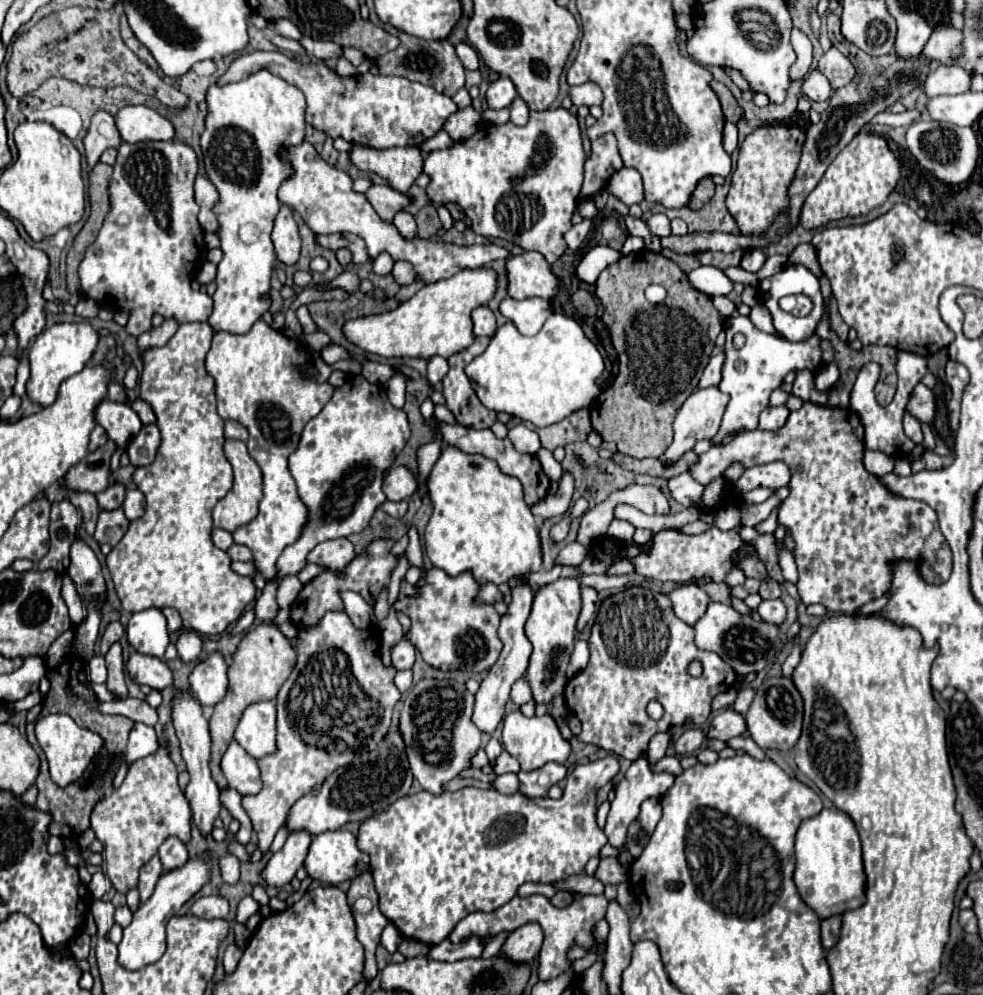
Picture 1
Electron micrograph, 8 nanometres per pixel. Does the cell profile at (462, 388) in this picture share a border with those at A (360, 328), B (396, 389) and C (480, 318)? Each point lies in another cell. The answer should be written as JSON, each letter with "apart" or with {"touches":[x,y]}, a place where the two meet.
{"A":{"touches":[462,349]},"B":"apart","C":{"touches":[483,336]}}

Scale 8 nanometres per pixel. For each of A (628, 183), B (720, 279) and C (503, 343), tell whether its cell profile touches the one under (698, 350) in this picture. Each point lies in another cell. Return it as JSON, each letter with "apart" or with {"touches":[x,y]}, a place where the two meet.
{"A":"apart","B":{"touches":[696,288]},"C":{"touches":[594,399]}}

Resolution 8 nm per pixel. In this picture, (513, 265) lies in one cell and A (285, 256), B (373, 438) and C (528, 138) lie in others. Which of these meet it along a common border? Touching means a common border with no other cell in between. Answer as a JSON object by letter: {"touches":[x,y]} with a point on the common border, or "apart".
{"A":"apart","B":"apart","C":{"touches":[541,254]}}

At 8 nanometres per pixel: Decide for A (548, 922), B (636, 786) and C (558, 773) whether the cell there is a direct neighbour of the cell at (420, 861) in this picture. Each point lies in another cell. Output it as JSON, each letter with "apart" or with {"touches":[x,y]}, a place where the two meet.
{"A":{"touches":[479,911]},"B":{"touches":[606,835]},"C":{"touches":[531,797]}}

